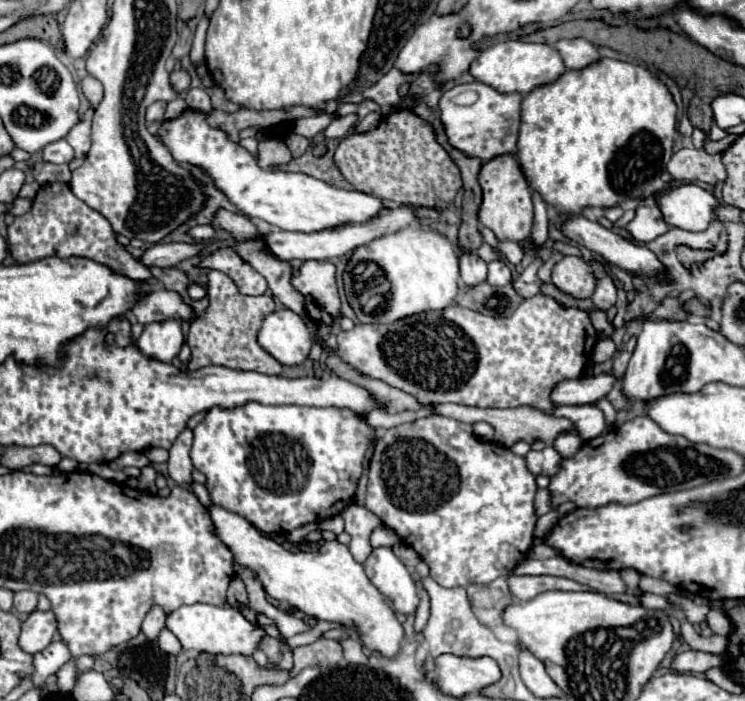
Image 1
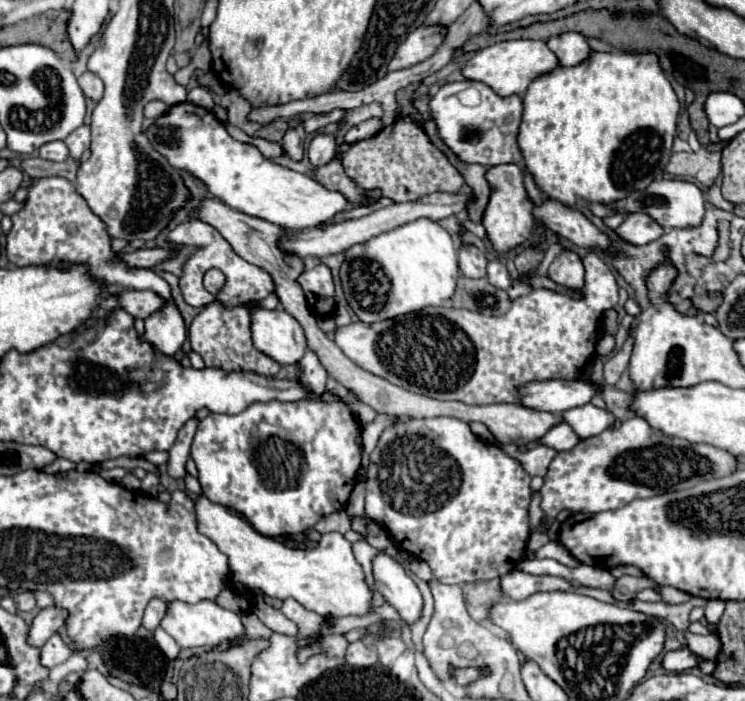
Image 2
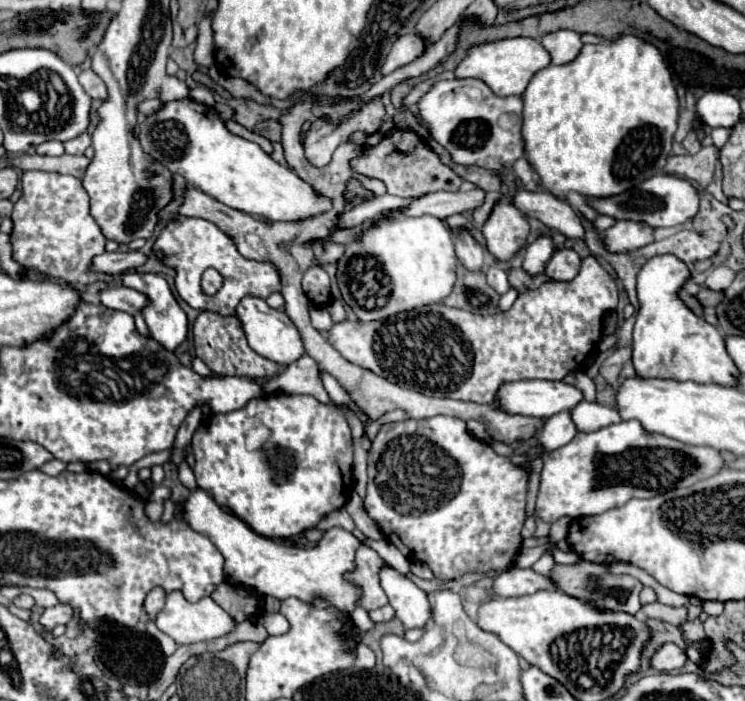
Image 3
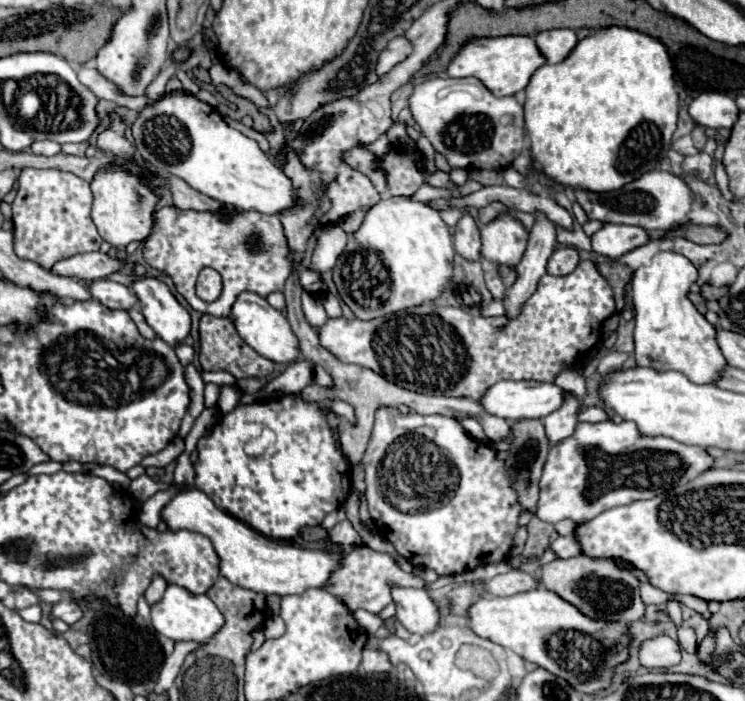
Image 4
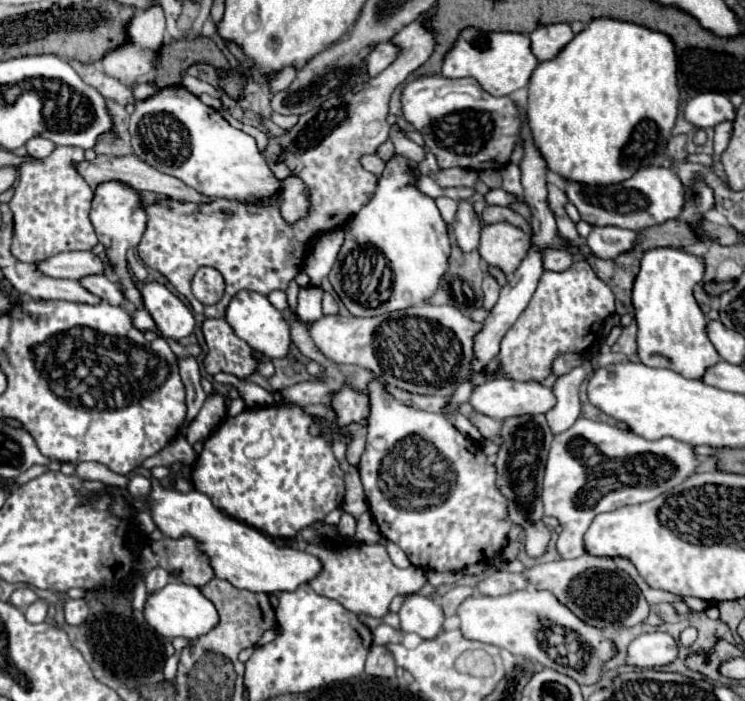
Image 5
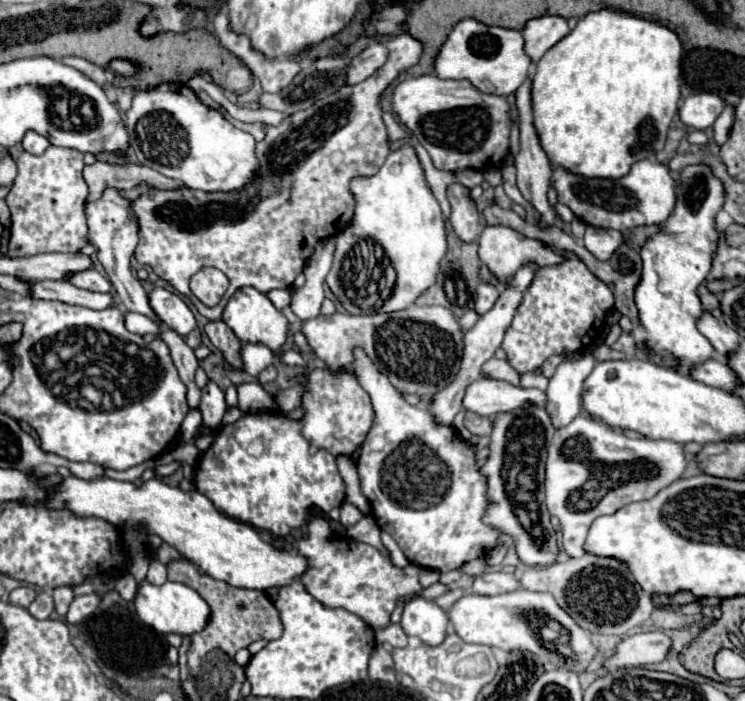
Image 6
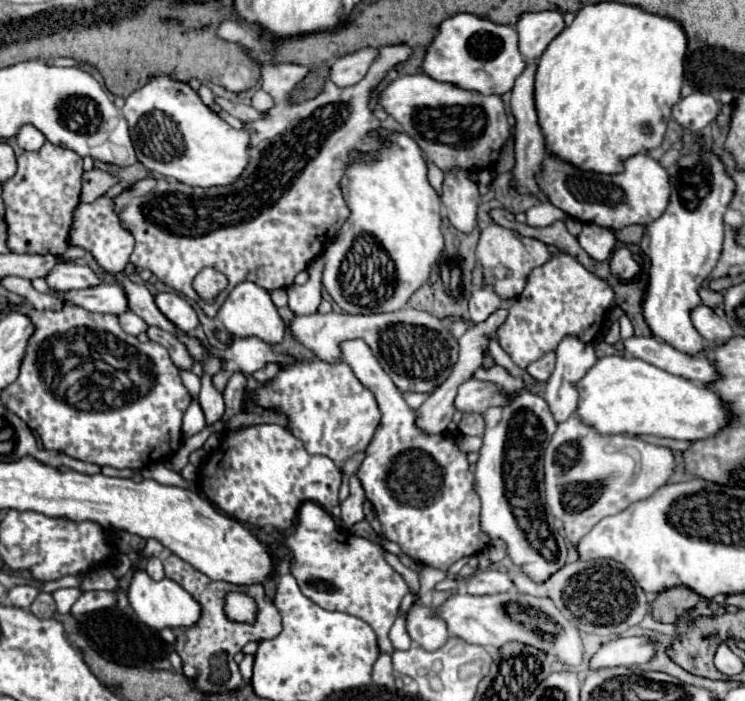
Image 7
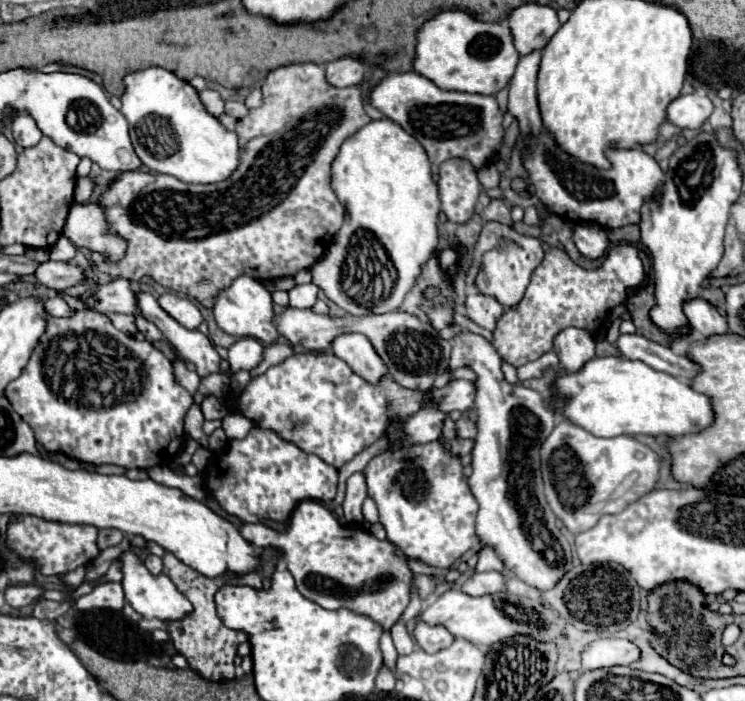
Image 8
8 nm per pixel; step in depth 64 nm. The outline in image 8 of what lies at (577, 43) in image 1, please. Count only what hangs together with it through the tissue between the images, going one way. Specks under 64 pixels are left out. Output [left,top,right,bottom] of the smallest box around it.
[506,2,560,54]

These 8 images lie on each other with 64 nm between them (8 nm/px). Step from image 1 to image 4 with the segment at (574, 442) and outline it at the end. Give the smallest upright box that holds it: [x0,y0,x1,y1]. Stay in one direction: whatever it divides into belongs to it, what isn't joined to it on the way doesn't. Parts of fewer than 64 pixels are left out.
[544,392,580,444]

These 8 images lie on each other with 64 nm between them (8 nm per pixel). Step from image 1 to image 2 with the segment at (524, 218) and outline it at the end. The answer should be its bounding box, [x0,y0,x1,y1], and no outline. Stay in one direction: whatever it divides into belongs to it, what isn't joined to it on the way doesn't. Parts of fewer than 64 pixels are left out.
[482,164,534,254]

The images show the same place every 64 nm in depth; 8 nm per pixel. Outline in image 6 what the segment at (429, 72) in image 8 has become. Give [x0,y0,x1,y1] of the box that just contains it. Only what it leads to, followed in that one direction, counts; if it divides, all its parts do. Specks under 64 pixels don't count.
[434,18,530,96]

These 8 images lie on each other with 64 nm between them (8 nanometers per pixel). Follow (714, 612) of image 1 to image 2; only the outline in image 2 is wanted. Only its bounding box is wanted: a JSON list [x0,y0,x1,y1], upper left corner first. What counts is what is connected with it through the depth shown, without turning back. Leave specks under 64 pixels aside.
[706,600,724,624]

